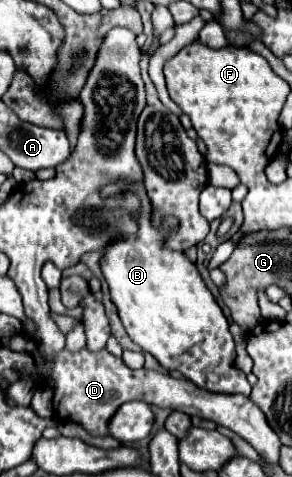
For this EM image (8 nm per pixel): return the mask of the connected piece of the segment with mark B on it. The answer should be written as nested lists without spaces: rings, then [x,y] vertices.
[[[124,183],[106,185],[102,197],[126,191],[132,191],[142,199],[138,235],[118,239],[102,255],[102,273],[126,333],[142,347],[142,351],[154,355],[166,371],[180,371],[200,389],[250,395],[250,383],[246,381],[244,371],[234,365],[234,339],[220,305],[204,285],[196,265],[184,253],[162,247],[166,233],[176,227],[176,219],[166,217],[160,231],[150,225],[150,201],[142,183],[134,183],[132,187]]]

